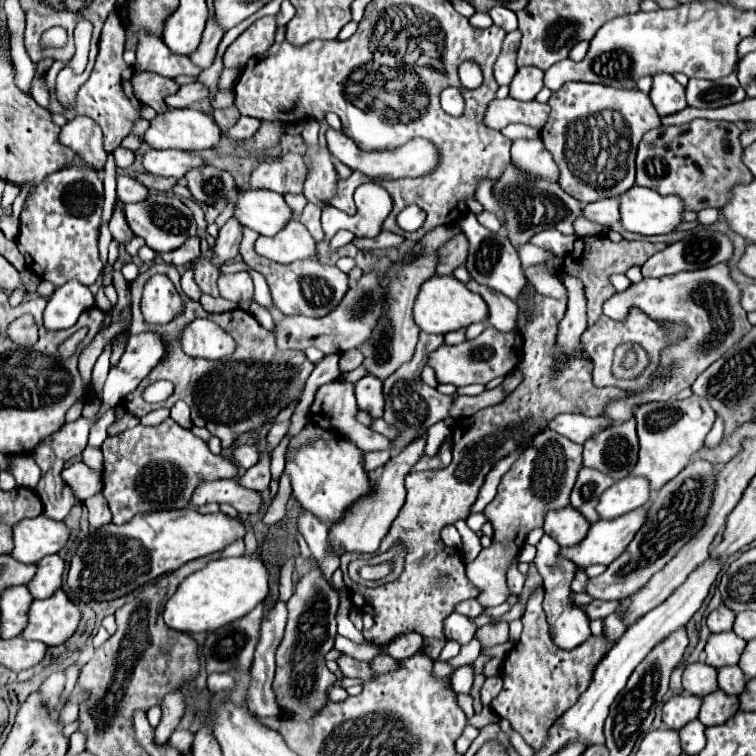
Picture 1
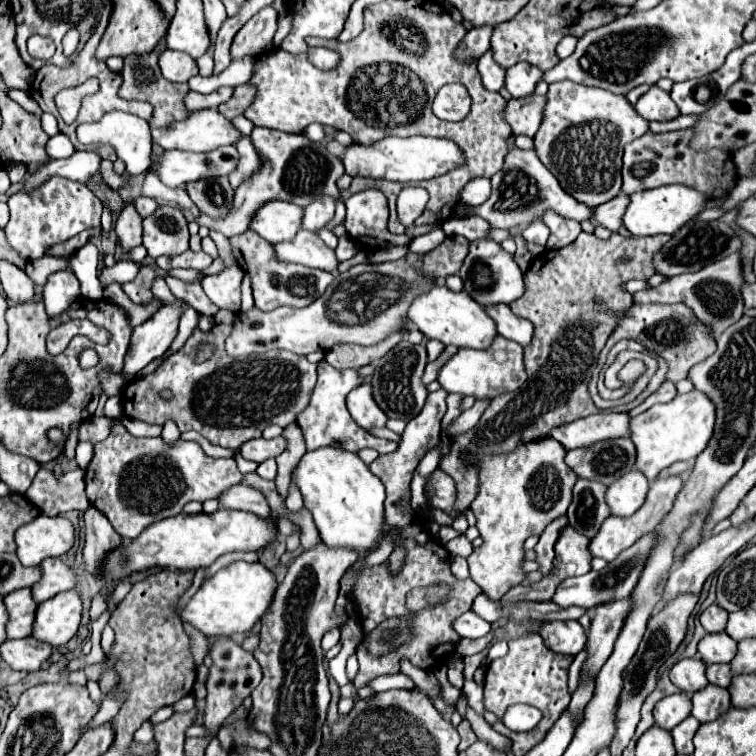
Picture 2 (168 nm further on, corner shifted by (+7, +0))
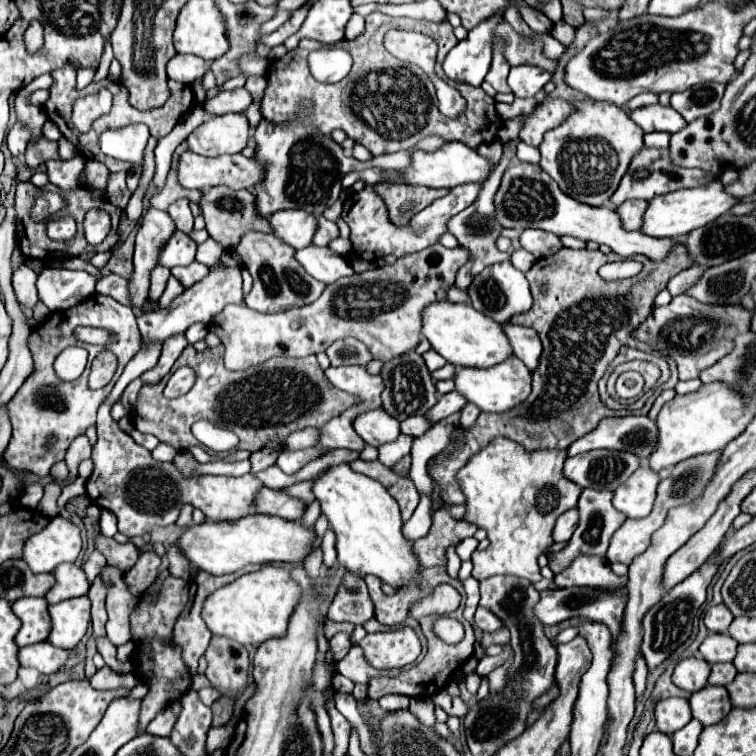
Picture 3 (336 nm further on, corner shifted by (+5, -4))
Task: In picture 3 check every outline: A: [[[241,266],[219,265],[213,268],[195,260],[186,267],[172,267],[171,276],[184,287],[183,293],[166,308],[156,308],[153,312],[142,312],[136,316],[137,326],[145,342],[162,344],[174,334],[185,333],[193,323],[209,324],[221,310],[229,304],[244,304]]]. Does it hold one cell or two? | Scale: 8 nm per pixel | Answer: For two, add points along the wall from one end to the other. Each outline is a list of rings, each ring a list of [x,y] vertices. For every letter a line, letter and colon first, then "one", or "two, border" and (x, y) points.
A: two, border (210, 268), (199, 280), (189, 288), (184, 289)

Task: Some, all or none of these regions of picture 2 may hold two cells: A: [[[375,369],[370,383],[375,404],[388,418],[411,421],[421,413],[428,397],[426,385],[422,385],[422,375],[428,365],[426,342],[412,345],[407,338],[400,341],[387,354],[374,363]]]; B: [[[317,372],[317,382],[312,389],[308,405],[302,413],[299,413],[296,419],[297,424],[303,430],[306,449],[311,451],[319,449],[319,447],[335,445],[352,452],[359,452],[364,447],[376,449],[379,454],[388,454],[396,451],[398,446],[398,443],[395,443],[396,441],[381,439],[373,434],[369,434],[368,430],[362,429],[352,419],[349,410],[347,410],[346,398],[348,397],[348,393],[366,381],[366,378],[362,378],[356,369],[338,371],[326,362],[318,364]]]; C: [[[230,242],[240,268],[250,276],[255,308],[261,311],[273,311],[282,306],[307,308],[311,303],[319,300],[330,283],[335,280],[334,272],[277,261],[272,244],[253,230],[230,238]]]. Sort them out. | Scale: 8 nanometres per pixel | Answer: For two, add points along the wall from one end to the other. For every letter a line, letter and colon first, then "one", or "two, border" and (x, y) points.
A: one
B: one
C: one

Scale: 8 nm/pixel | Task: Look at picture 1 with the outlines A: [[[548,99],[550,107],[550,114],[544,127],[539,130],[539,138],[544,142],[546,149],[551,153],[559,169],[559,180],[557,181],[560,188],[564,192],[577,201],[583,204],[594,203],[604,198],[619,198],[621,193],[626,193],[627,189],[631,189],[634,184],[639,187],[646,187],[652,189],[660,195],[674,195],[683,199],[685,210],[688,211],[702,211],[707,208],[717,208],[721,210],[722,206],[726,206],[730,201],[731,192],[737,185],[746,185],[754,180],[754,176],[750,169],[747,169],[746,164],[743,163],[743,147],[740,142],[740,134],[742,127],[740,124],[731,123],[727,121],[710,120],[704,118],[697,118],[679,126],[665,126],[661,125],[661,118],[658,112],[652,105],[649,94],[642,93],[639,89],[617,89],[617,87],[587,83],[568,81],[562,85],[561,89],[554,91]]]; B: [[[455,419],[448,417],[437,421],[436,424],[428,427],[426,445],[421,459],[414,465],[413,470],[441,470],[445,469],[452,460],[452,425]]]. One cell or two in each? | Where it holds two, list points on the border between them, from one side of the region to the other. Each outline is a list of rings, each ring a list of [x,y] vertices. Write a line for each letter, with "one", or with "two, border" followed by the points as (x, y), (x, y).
A: two, border (661, 125), (651, 128), (640, 139), (636, 147), (634, 159), (635, 183)
B: two, border (449, 437), (440, 444), (433, 456), (424, 454)

